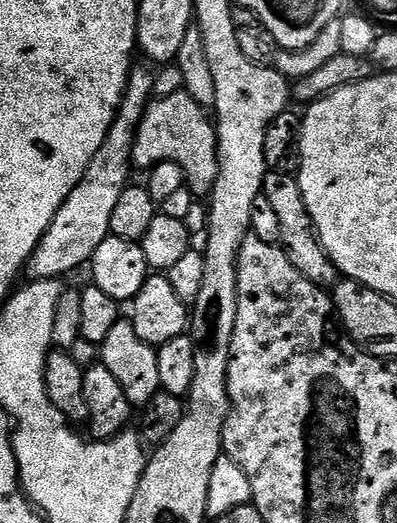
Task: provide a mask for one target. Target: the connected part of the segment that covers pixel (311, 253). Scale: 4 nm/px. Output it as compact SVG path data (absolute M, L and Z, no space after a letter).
M270 172L264 175L264 191L262 193L266 202L274 209L274 215L278 218L278 230L280 231L279 247L284 249L286 258L310 282L314 282L320 288L331 290L338 283L338 273L332 264L332 259L324 252L320 239L316 236L316 228L312 225L310 214L306 210L306 202L302 202L302 190L299 179L295 175L286 172Z

